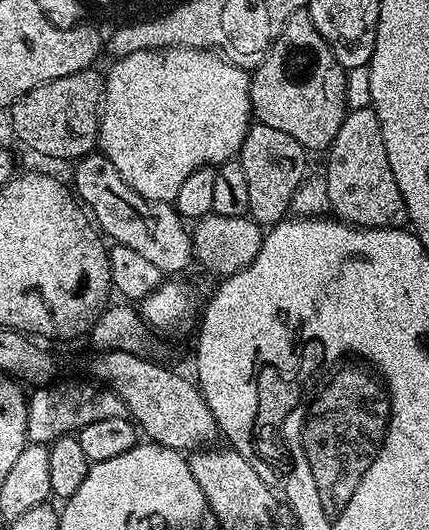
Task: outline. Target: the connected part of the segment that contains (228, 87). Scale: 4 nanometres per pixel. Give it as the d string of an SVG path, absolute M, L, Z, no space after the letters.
M167 46L163 50L140 50L116 59L104 75L101 123L97 125L99 153L147 200L168 202L179 196L179 188L191 172L204 166L217 168L234 161L251 125L253 105L249 102L250 75L228 58L211 50L188 50Z

